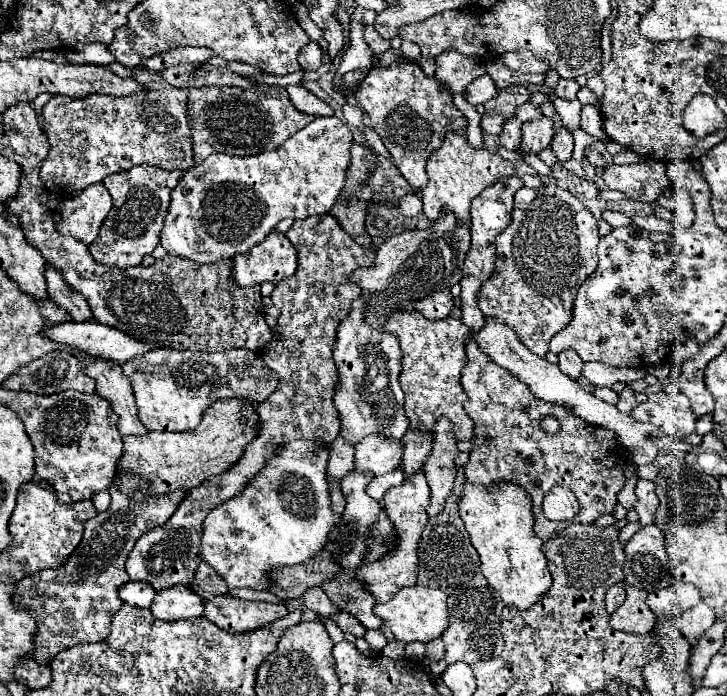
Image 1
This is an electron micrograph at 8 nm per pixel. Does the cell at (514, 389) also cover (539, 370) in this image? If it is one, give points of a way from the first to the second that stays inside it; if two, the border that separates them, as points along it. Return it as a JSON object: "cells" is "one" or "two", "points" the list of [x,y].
{"cells":"two","points":[[489,359],[492,359],[493,363],[505,368],[508,372],[511,372],[514,376],[528,384],[530,392],[536,398],[560,405]]}

